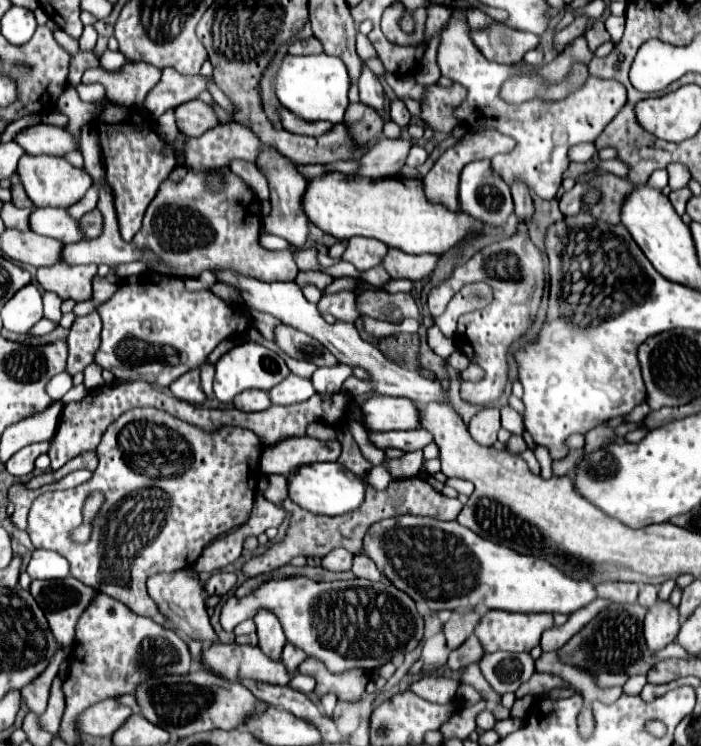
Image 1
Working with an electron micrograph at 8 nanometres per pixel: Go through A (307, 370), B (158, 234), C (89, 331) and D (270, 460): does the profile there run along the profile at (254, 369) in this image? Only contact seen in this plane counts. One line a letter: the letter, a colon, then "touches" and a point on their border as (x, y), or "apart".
A: touches (286, 364)
B: apart
C: apart
D: apart

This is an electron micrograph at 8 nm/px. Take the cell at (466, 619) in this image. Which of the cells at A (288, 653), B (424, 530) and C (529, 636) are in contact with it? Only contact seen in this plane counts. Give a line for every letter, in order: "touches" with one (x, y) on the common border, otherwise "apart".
A: apart
B: touches (463, 611)
C: touches (477, 624)

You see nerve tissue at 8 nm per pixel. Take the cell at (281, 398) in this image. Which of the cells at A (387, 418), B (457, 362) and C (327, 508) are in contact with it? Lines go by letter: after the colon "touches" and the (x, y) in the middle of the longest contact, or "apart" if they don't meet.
A: apart
B: apart
C: apart

